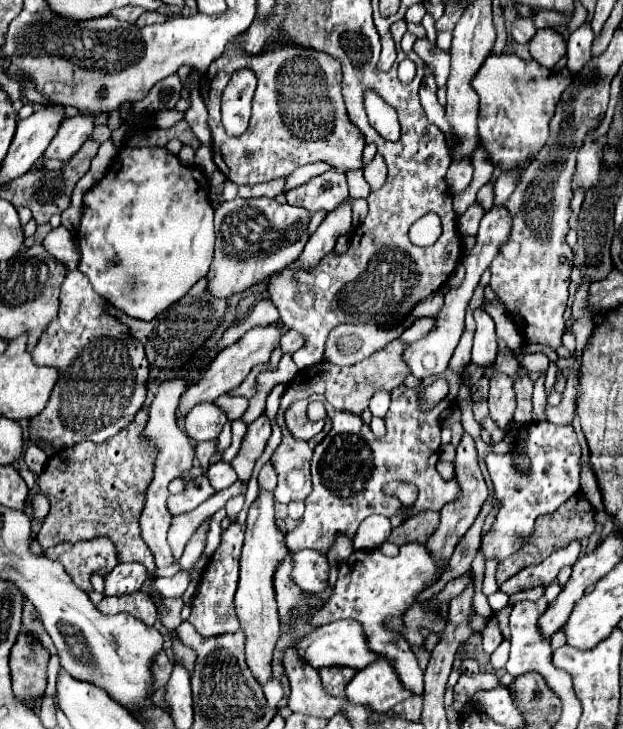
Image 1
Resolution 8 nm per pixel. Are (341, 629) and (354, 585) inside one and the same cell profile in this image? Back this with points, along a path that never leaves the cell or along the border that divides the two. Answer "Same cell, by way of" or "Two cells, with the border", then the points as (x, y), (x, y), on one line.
Two cells, with the border (315, 627), (320, 627), (339, 619), (357, 620), (364, 627), (364, 634), (368, 639), (370, 650), (379, 654), (381, 658)

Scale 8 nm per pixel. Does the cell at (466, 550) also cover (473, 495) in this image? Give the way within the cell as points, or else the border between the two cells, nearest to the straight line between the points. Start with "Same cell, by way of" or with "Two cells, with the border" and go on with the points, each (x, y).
Two cells, with the border (449, 560), (455, 552), (456, 546), (463, 539), (464, 534), (472, 527), (474, 520), (479, 516), (483, 503), (487, 500), (489, 490), (484, 479)

